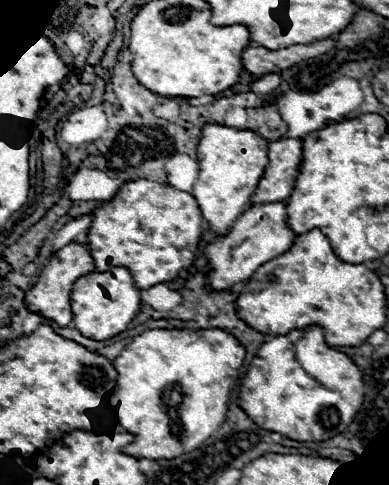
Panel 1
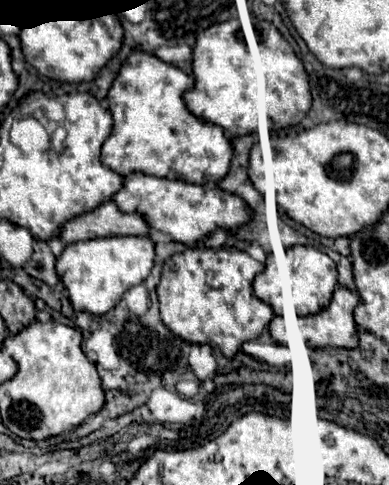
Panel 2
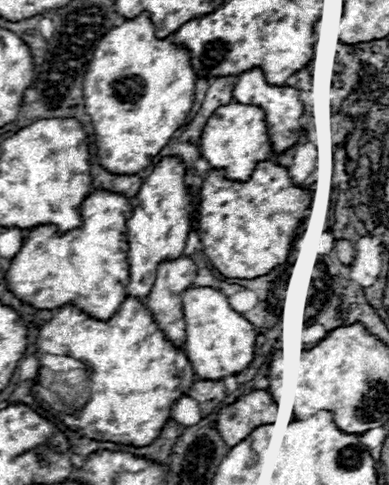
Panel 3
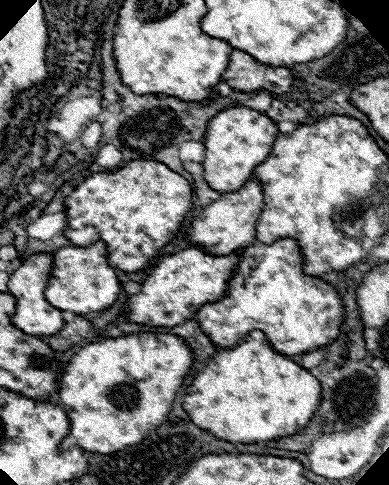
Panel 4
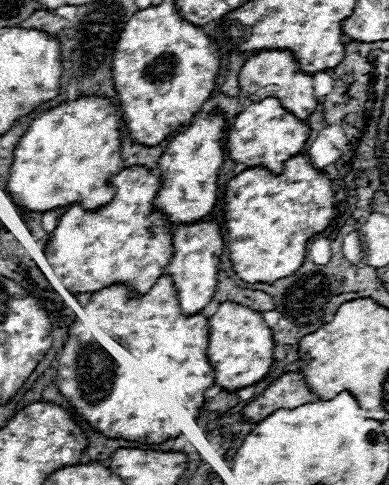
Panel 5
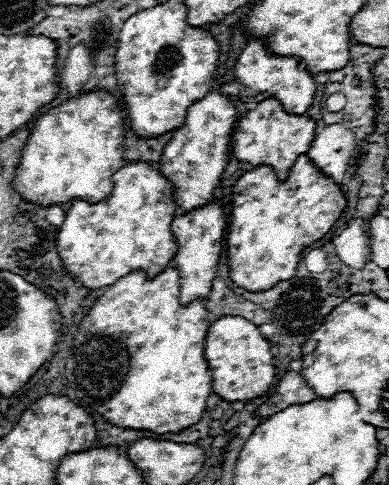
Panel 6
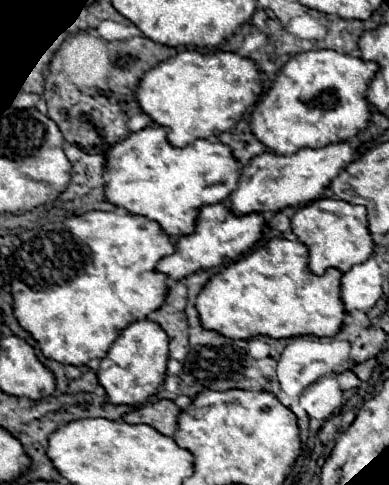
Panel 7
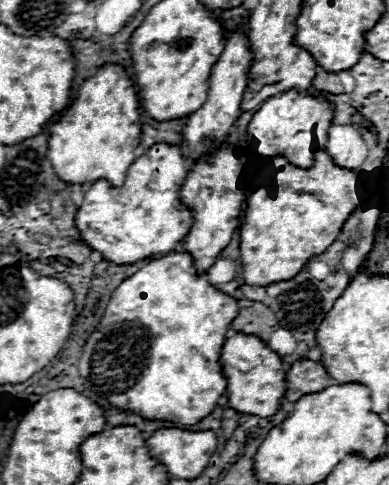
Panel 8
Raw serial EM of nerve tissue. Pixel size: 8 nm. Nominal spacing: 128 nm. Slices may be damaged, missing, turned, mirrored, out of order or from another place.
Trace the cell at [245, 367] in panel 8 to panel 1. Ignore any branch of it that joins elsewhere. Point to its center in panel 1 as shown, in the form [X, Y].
[232, 161]

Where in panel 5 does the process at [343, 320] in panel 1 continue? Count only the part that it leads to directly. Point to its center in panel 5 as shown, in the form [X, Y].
[127, 241]

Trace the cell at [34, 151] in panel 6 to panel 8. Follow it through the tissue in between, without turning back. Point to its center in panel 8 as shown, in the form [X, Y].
[96, 140]

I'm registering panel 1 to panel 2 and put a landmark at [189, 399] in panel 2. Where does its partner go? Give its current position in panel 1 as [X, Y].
[73, 145]

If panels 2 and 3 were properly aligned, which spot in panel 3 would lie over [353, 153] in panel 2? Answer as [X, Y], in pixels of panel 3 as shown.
[106, 84]

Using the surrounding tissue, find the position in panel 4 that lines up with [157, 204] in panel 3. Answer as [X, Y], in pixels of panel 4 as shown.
[191, 290]

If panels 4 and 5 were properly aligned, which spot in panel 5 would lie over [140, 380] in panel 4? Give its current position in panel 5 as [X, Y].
[148, 100]

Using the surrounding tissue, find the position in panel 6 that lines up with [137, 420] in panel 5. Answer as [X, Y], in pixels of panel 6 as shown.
[144, 415]

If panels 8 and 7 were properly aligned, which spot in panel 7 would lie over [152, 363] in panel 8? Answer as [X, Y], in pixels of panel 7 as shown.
[76, 291]

